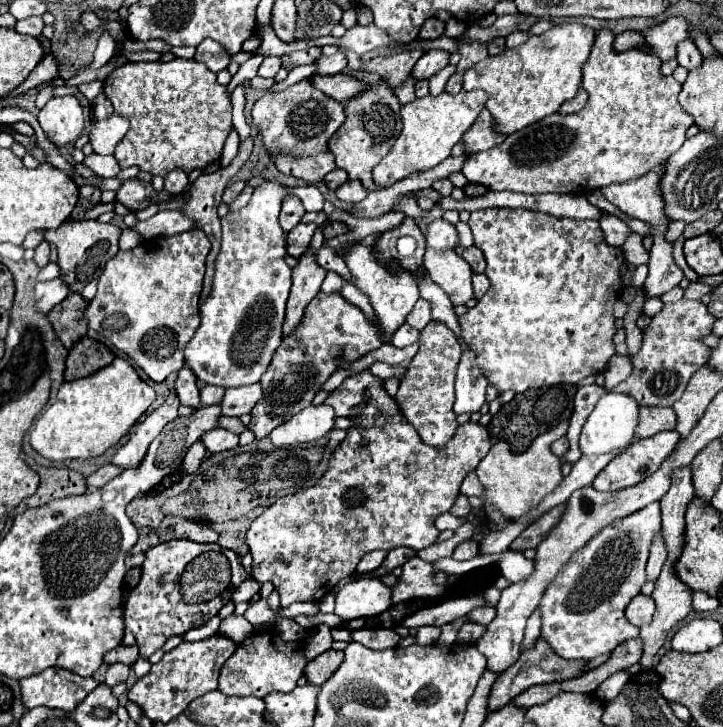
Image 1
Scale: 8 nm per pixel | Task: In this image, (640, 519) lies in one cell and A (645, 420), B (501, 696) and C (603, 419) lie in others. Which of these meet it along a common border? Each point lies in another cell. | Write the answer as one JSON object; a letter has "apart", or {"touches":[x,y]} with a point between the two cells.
{"A":"apart","B":{"touches":[558,654]},"C":"apart"}

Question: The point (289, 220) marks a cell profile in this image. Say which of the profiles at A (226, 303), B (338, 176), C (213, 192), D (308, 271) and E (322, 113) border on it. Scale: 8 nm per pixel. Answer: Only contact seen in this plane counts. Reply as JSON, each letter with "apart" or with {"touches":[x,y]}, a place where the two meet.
{"A":{"touches":[281,208]},"B":"apart","C":"apart","D":"apart","E":"apart"}

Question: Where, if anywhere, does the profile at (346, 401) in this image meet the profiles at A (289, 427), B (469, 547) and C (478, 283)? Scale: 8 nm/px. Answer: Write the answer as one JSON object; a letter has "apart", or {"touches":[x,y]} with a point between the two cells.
{"A":{"touches":[331,407]},"B":"apart","C":"apart"}

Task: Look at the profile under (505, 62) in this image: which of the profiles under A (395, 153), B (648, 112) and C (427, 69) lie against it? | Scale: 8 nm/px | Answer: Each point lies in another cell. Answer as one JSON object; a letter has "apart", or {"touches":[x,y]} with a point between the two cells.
{"A":{"touches":[481,90]},"B":{"touches":[531,124]},"C":"apart"}

